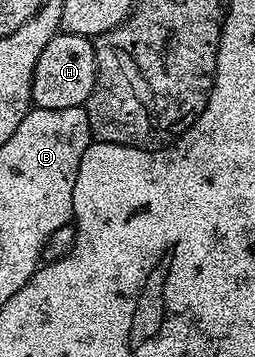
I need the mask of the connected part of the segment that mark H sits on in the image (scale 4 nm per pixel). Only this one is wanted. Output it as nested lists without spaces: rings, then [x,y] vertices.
[[[62,30],[55,38],[51,38],[51,42],[47,42],[43,54],[39,54],[39,62],[35,62],[35,74],[31,82],[33,104],[47,110],[80,108],[88,105],[96,84],[97,51],[93,48],[93,40]]]

